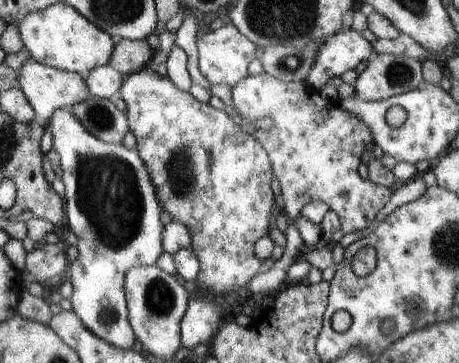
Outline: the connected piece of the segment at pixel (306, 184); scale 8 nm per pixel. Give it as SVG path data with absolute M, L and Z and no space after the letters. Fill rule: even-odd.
M261 73L255 76L248 76L245 79L241 79L235 87L230 91L230 97L233 99L233 107L235 107L235 111L237 111L237 115L239 117L243 117L244 123L251 124L255 126L255 130L251 130L251 134L257 139L258 143L265 149L267 155L269 155L269 160L272 164L272 173L273 176L277 177L277 181L279 181L279 185L281 186L281 192L283 196L283 200L285 201L285 213L287 214L287 229L285 231L285 237L287 238L287 245L285 245L285 249L283 249L283 257L278 261L275 261L271 269L265 271L263 273L259 273L255 275L247 285L245 285L245 289L251 291L251 293L262 295L264 297L274 296L281 291L281 289L286 286L287 281L287 271L291 268L293 264L297 262L297 257L302 254L302 250L298 250L300 245L304 245L304 241L300 237L299 230L296 227L296 220L301 217L301 211L303 210L303 205L308 203L311 200L320 200L323 201L330 210L335 211L338 215L341 225L341 230L343 234L353 233L354 231L361 231L365 228L372 228L377 224L376 217L379 211L389 203L392 191L391 189L387 189L387 187L380 187L379 185L375 185L369 179L362 179L358 173L358 167L362 164L361 155L366 151L365 147L367 147L368 143L373 142L373 137L371 137L371 131L367 129L367 125L365 123L361 123L359 119L355 117L355 115L349 115L349 113L345 113L341 107L337 107L337 104L333 100L323 99L320 97L317 91L313 88L310 88L309 85L305 85L303 82L290 82L283 83L283 81L279 81L279 79L275 79L275 77L271 77L267 73ZM261 119L271 119L273 121L271 128L268 131L263 131L257 128L255 124L258 120Z

